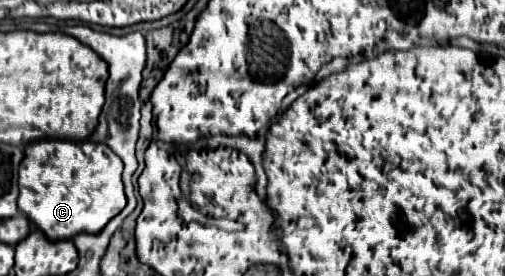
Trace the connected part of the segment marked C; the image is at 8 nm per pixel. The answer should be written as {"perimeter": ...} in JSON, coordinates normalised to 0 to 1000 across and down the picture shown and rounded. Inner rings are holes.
{"perimeter":[[[83,504],[55,518],[36,612],[36,678],[36,757],[103,873],[143,866],[154,844],[194,844],[250,743],[242,583],[214,525],[182,511]]]}

